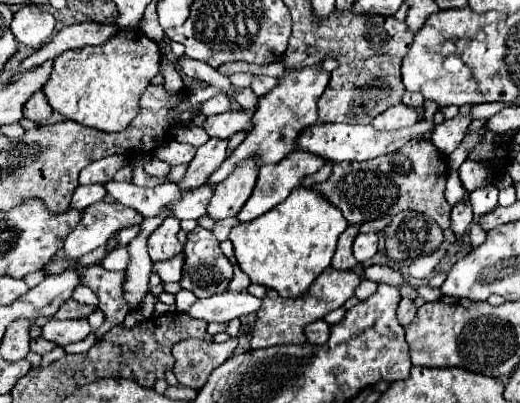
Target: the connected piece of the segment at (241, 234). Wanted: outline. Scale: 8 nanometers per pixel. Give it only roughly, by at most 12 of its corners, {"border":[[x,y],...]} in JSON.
{"border":[[297,188],[229,240],[253,284],[305,296],[347,220]]}

